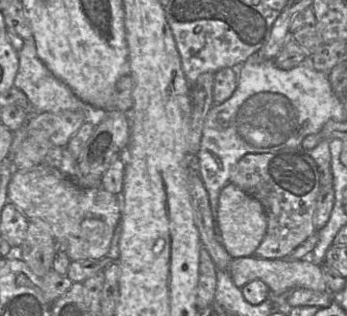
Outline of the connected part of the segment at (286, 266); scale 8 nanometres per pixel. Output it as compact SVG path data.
M256 255L250 257L233 258L227 269L233 283L242 288L253 280L264 282L270 289L272 297L281 297L296 288L305 288L319 292L328 291L323 277L322 265L312 260L295 260L288 258L262 259Z

